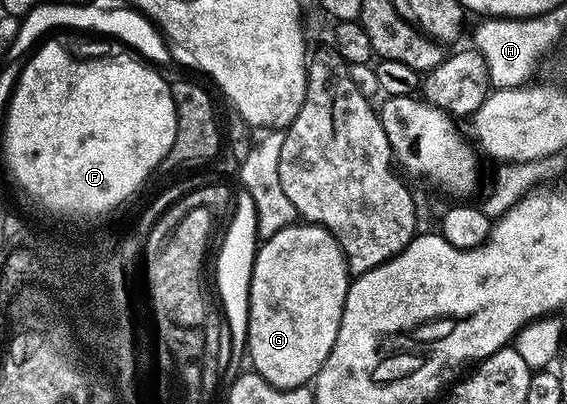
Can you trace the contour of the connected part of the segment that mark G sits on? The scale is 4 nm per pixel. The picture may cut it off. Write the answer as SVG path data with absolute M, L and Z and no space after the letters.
M295 222L261 241L255 254L250 288L250 325L247 330L248 360L253 371L277 388L301 388L309 385L324 366L344 314L352 273L338 239L320 224Z

